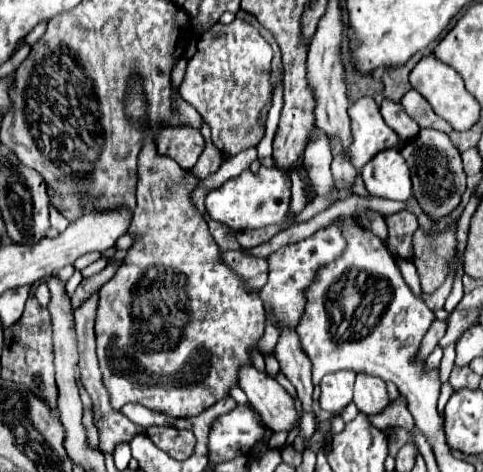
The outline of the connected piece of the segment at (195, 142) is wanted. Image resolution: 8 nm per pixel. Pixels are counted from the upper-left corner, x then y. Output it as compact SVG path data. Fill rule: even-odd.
M190 126L164 128L158 136L158 154L170 156L184 170L190 170L204 150L204 138Z

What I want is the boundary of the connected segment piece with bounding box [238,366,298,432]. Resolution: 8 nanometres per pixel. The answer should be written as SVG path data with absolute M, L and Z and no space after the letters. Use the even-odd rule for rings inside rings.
M244 366L240 368L240 388L246 392L250 406L260 414L260 418L264 420L264 424L272 430L272 432L292 432L296 422L298 422L298 410L294 406L294 398L268 374L258 372L254 366Z

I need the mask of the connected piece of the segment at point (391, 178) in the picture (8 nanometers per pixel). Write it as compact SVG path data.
M396 148L378 152L364 168L362 178L372 196L408 200L412 196L410 170Z

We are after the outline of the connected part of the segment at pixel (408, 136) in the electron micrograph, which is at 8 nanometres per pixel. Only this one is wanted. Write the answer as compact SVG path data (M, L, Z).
M384 98L380 112L382 112L384 122L400 136L400 142L408 142L420 132L420 126L406 114L406 110L402 108L400 102L392 102L392 100Z

